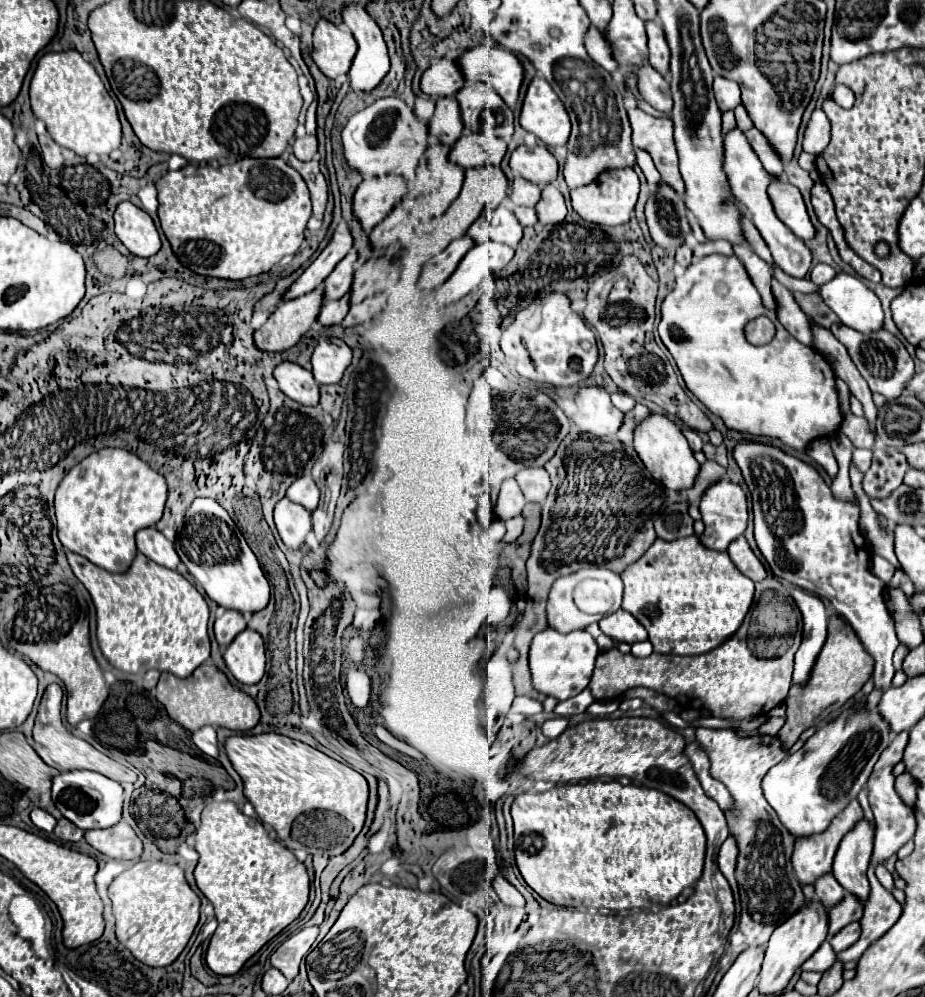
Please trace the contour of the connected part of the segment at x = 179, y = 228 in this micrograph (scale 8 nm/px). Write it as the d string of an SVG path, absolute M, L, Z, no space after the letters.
M244 158L236 164L226 164L220 167L195 166L188 164L186 168L182 170L176 170L176 172L168 172L164 174L162 178L156 180L156 190L158 190L158 216L160 216L160 224L162 224L162 230L166 234L166 238L170 240L172 244L172 250L178 254L178 258L190 266L194 272L202 274L202 276L216 276L216 278L228 278L228 280L244 280L248 276L256 276L256 274L262 274L262 272L270 272L274 264L278 264L284 256L294 256L302 242L304 242L304 230L306 230L306 224L312 216L312 202L310 202L310 192L308 192L308 186L304 184L304 178L288 164L284 162L282 158L266 158L266 160L260 160L260 158Z

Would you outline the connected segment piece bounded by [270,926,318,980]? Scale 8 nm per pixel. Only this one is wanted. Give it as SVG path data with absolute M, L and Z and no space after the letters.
M310 926L288 938L284 944L278 946L278 950L270 956L270 962L274 968L278 968L288 980L292 980L298 974L300 962L310 952L310 946L314 944L318 936L318 926Z

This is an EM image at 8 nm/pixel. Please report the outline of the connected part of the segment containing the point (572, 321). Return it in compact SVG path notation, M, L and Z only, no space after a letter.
M556 292L520 310L514 322L502 334L500 346L502 352L514 360L516 372L522 378L552 386L574 386L584 382L598 358L592 330L588 330L584 320L570 308L568 296Z

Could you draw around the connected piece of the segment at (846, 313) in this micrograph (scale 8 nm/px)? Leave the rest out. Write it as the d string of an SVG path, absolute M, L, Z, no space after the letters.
M840 272L832 282L820 286L818 294L844 326L862 334L884 328L884 310L880 298L856 276Z

